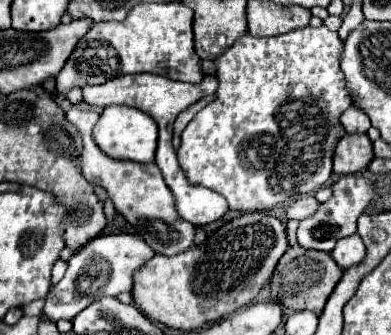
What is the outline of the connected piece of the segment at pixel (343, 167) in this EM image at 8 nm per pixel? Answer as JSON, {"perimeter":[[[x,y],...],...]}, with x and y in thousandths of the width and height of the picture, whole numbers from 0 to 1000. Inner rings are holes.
{"perimeter":[[[885,397],[859,439],[854,457],[854,516],[859,522],[890,522],[931,510],[946,481],[957,475],[951,421],[936,397]]]}

